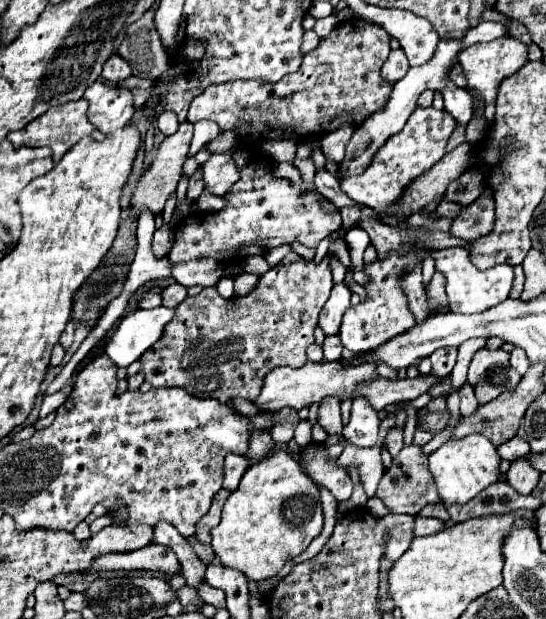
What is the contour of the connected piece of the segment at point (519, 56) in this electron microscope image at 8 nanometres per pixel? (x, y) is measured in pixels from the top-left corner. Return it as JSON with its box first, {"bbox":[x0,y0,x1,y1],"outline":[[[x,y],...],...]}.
{"bbox":[459,34,527,116],"outline":[[[509,34],[495,38],[491,42],[485,42],[485,44],[473,44],[459,54],[459,64],[463,66],[465,76],[467,76],[467,88],[475,90],[477,96],[485,100],[485,106],[487,106],[485,116],[493,116],[495,96],[497,96],[497,88],[501,80],[513,74],[515,70],[519,70],[525,62],[527,62],[527,46]]]}

